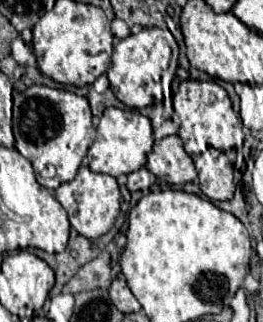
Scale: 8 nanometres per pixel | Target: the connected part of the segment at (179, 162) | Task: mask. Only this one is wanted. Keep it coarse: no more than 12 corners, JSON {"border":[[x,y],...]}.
{"border":[[179,135],[155,141],[147,169],[171,185],[197,179]]}

